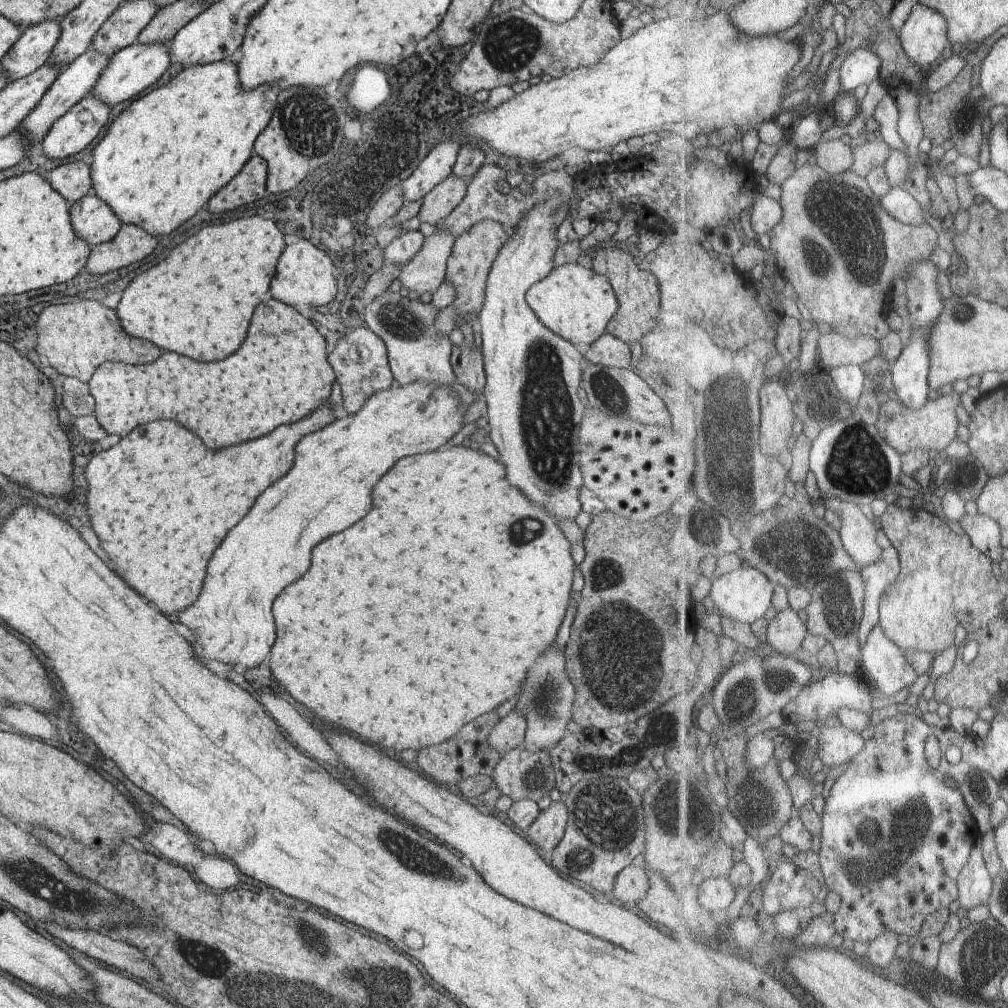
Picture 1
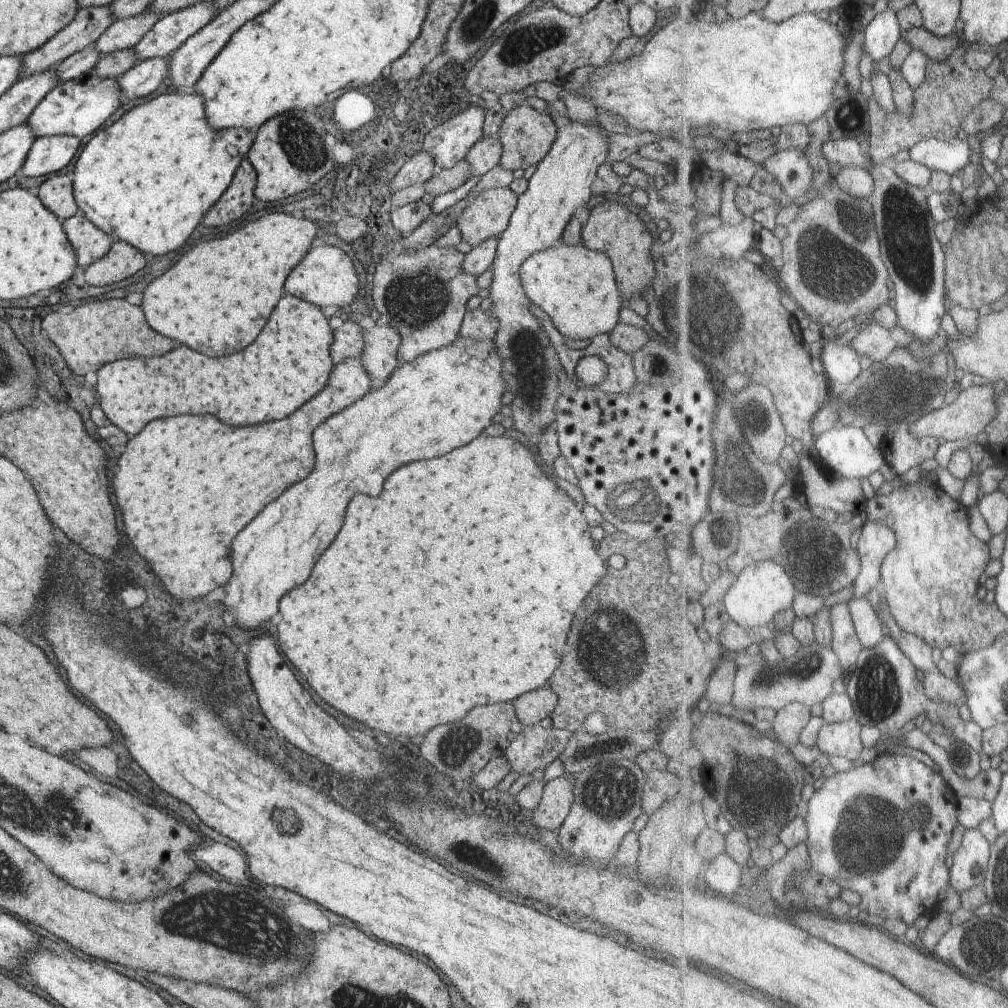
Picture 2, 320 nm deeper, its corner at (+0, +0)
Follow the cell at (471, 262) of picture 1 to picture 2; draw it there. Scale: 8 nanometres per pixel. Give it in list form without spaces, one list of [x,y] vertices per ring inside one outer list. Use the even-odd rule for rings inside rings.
[[[495,187],[467,198],[456,222],[461,240],[472,248],[495,238],[507,227],[516,206],[516,195],[508,187]]]

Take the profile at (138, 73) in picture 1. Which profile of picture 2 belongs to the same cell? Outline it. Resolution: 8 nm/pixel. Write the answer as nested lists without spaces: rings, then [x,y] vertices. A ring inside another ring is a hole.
[[[90,73],[80,78],[65,80],[49,90],[43,99],[33,108],[29,118],[24,121],[31,128],[31,134],[43,136],[75,136],[83,138],[103,126],[105,120],[124,102],[119,94],[116,78],[97,78]]]

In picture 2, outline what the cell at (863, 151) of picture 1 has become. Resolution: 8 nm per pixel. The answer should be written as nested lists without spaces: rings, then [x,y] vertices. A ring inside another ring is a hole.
[[[963,43],[951,54],[950,58],[939,62],[931,59],[927,66],[927,76],[921,86],[914,88],[916,105],[913,112],[903,112],[901,108],[889,112],[873,95],[871,98],[872,128],[868,135],[870,142],[869,156],[879,164],[894,164],[893,156],[911,150],[926,139],[932,137],[950,141],[961,134],[962,121],[981,102],[990,99],[995,88],[995,78],[989,76],[988,70],[974,69],[967,64],[969,49]]]

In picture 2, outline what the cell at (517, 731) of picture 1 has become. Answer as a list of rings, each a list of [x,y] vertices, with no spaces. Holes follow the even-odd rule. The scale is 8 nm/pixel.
[[[537,688],[513,699],[510,703],[514,716],[523,727],[538,724],[549,716],[556,706],[556,696],[550,688]]]

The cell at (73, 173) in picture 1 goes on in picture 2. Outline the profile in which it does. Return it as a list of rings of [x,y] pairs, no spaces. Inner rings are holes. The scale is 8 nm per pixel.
[[[53,174],[42,182],[37,188],[37,198],[61,223],[78,210],[73,199],[71,180],[61,174]]]

